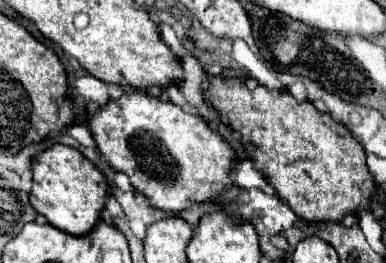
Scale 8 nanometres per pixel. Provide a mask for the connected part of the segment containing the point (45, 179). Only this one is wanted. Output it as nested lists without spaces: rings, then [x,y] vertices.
[[[52,144],[42,154],[32,158],[32,174],[30,202],[34,204],[34,210],[40,212],[52,226],[76,236],[94,228],[104,208],[108,182],[88,158],[72,146]]]

